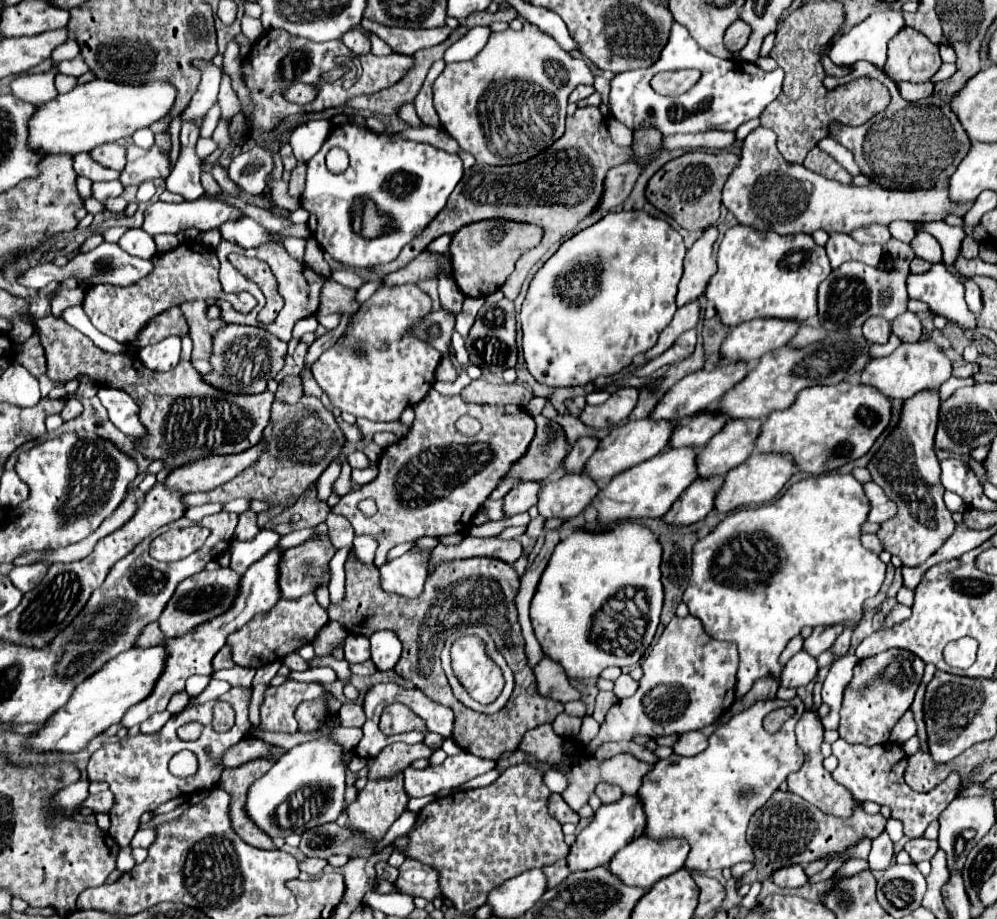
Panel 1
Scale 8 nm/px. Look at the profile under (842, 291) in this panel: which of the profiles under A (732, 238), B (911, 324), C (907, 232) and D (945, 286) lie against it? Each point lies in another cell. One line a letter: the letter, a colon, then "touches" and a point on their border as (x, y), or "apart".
A: touches (817, 293)
B: touches (899, 315)
C: touches (900, 240)
D: touches (906, 286)

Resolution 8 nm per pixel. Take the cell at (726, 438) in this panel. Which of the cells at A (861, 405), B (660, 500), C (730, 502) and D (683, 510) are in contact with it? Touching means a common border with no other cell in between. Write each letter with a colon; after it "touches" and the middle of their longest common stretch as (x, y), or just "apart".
A: touches (757, 435)
B: touches (695, 463)
C: touches (738, 464)
D: touches (710, 476)

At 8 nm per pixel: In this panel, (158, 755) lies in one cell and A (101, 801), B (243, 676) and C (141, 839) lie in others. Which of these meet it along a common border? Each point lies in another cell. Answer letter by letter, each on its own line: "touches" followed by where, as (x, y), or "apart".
A: touches (114, 799)
B: touches (242, 687)
C: touches (133, 835)

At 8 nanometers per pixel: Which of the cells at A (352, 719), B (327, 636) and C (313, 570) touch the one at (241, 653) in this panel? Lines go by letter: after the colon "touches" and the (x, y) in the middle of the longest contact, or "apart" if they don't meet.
A: apart
B: touches (319, 631)
C: touches (297, 597)

